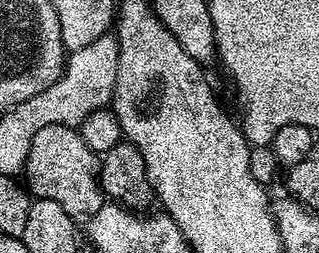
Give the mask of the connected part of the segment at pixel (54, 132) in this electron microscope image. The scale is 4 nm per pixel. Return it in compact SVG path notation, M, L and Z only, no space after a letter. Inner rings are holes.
M51 124L35 132L27 152L23 182L34 199L55 200L75 220L92 218L103 204L99 155L83 144L81 133L71 126Z

